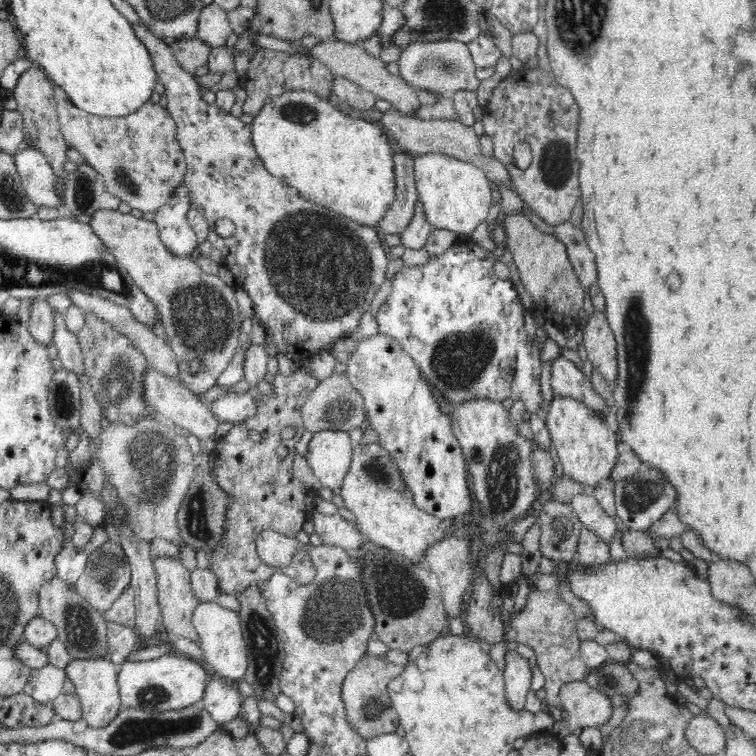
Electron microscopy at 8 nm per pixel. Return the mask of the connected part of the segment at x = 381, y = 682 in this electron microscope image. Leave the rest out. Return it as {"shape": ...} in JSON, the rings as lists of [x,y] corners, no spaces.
{"shape":[[[366,655],[346,676],[342,683],[342,701],[346,708],[346,719],[352,730],[360,733],[362,739],[369,741],[378,735],[395,732],[399,725],[399,716],[392,709],[389,699],[389,682],[398,677],[404,667],[387,662],[381,657]]]}

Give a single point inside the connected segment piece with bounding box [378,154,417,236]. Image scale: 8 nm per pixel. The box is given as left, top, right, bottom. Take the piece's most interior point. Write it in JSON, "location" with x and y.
{"location":[401,212]}

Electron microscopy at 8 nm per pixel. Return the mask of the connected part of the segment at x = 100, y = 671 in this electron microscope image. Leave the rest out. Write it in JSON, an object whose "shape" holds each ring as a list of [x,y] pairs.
{"shape":[[[109,658],[97,660],[73,659],[66,669],[67,678],[76,687],[75,694],[81,703],[83,719],[94,728],[104,728],[119,716],[121,697],[118,686],[119,664],[111,662]]]}

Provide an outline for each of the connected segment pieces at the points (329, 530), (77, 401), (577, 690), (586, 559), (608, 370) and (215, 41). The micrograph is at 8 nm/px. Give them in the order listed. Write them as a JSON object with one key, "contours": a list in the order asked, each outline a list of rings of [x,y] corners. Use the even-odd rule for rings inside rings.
{"contours":[[[[321,512],[312,514],[314,530],[327,545],[344,549],[349,553],[360,552],[363,546],[363,535],[356,529],[356,524],[341,517],[339,514],[328,515]]],[[[64,367],[55,370],[49,386],[49,407],[56,425],[66,434],[81,428],[81,388],[78,376]]],[[[568,681],[559,693],[561,709],[568,712],[568,720],[586,726],[602,727],[611,718],[613,704],[602,690],[590,688],[585,681]]],[[[583,527],[578,538],[574,562],[584,567],[599,567],[610,561],[609,544],[594,531]]],[[[594,310],[590,315],[583,329],[582,345],[593,368],[600,372],[610,386],[614,384],[618,376],[616,337],[605,313]]],[[[212,2],[202,8],[196,37],[212,47],[219,47],[226,44],[228,36],[232,33],[227,12],[218,3]]]]}

